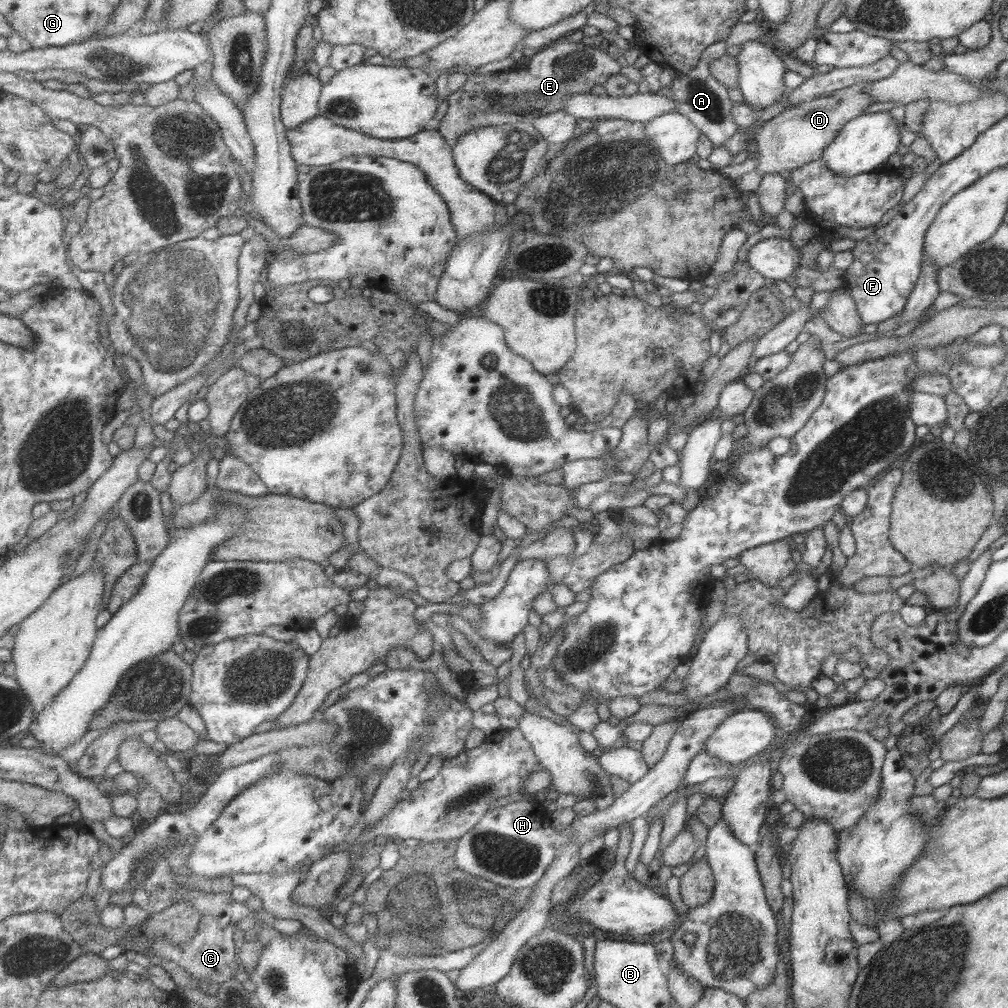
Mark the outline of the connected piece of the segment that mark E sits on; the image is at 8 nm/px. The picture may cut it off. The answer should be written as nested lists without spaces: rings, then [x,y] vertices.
[[[559,40],[557,43],[535,53],[527,65],[514,65],[502,72],[493,72],[485,75],[470,75],[466,83],[454,93],[450,93],[449,107],[446,114],[436,126],[448,143],[453,147],[463,135],[469,131],[485,126],[518,123],[521,121],[534,122],[539,116],[563,110],[565,101],[573,93],[591,92],[594,84],[602,85],[609,75],[619,73],[620,65],[616,57],[601,51],[596,46],[589,46],[579,42]]]

